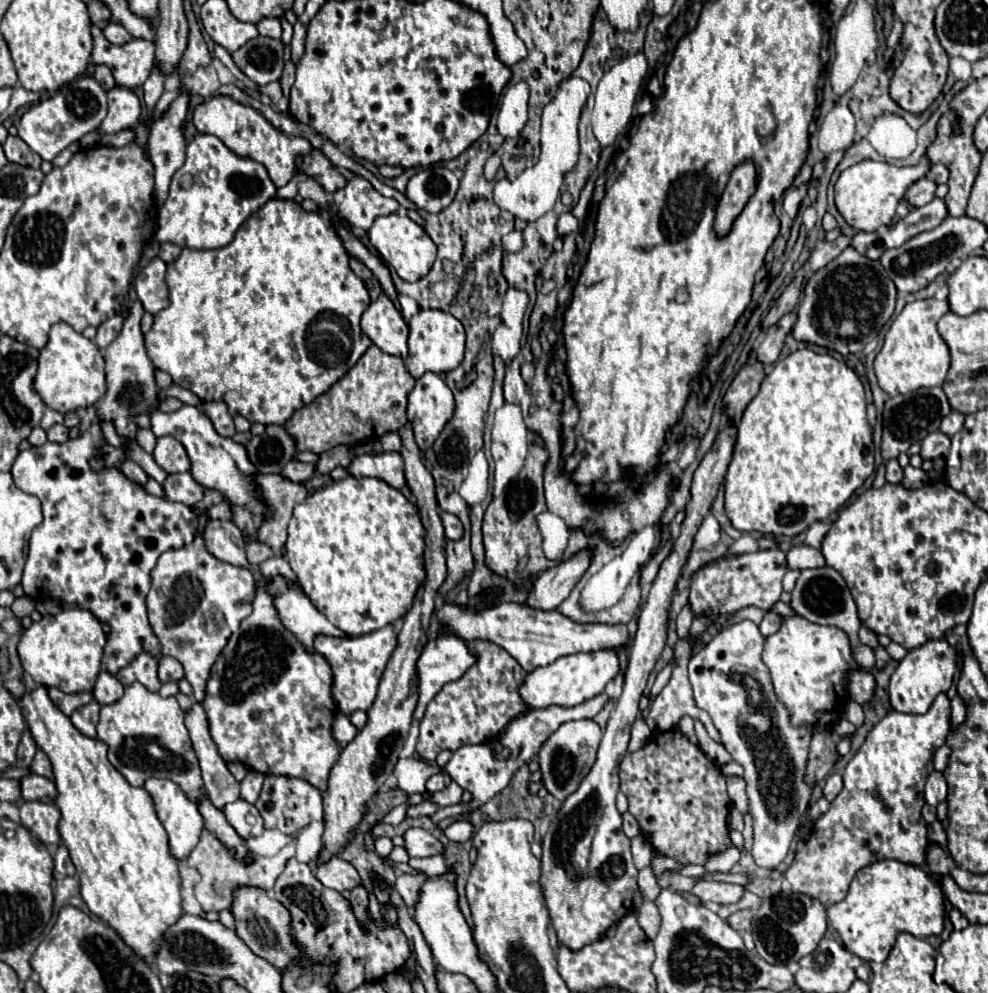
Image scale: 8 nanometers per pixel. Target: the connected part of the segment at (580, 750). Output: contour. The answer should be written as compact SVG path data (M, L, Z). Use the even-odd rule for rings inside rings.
M578 719L578 721L562 723L540 745L540 749L536 753L536 761L540 765L544 787L548 789L550 795L564 801L568 795L572 795L580 787L584 775L590 771L590 767L596 759L596 751L598 751L602 735L604 735L604 731L600 729L600 725L594 719Z

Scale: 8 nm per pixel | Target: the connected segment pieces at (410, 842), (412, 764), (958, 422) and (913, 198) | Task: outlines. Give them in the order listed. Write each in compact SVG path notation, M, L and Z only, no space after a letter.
M412 827L404 833L404 849L410 857L432 857L442 853L442 843L420 827Z
M406 757L396 761L392 773L398 779L398 787L410 795L410 793L426 793L428 777L440 771L442 771L440 767L434 767L422 759Z
M952 411L948 417L944 417L942 419L942 423L940 423L940 433L944 433L944 435L948 435L948 437L952 437L952 435L956 435L958 431L960 431L960 427L962 427L962 423L964 423L964 415L962 413L958 413L958 411Z
M920 179L920 181L916 181L910 189L908 189L908 201L910 201L910 205L914 205L914 207L922 207L922 205L926 205L926 203L930 203L932 199L934 199L934 191L936 191L936 183L932 183L932 181L928 181L928 179Z

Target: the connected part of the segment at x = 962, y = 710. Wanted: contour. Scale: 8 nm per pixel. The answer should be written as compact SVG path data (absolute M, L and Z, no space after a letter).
M954 695L952 697L952 715L950 715L952 729L958 727L960 723L964 723L964 719L966 719L966 705L964 705L964 701L962 701L960 695Z

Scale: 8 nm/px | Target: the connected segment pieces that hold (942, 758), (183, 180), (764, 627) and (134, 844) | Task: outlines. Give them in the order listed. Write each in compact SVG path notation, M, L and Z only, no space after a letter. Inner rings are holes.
M942 745L936 753L934 753L934 767L936 771L944 771L946 765L948 765L948 759L950 759L950 747L948 745Z
M198 133L192 143L186 147L186 163L174 173L170 183L170 193L162 209L158 211L158 229L156 229L156 241L164 243L176 243L180 247L192 247L192 249L218 249L228 245L234 239L234 233L238 227L256 213L266 201L276 197L276 185L268 177L268 171L264 165L240 157L232 153L218 137Z
M768 611L766 615L764 615L764 619L762 619L762 623L758 625L758 629L760 629L760 633L764 635L764 637L768 637L768 635L772 635L772 633L776 633L778 631L778 627L780 627L780 615L778 613L772 613L772 611Z
M38 685L32 691L26 691L22 697L16 699L22 715L30 727L30 735L36 745L48 755L54 771L56 783L56 805L62 813L58 831L60 839L66 845L72 863L78 869L82 897L88 909L106 921L118 935L132 947L142 959L156 953L156 943L160 943L160 935L176 923L182 915L182 897L180 897L180 883L178 883L178 863L172 859L168 851L168 837L162 823L156 817L156 809L152 797L142 787L132 787L120 771L116 771L108 757L106 757L106 743L98 739L90 739L82 735L48 697L48 689Z

